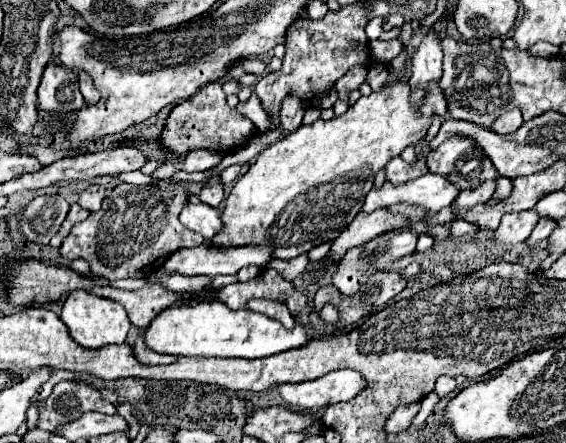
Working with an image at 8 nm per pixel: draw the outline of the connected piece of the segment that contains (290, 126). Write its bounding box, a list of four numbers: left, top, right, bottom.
[280,96,306,134]

